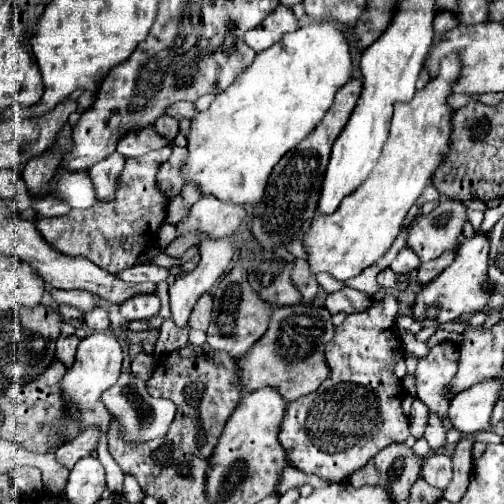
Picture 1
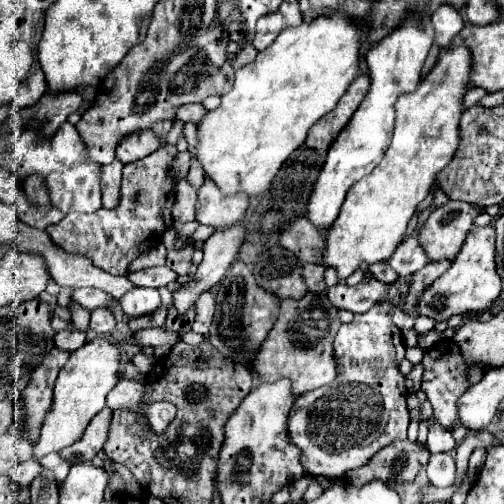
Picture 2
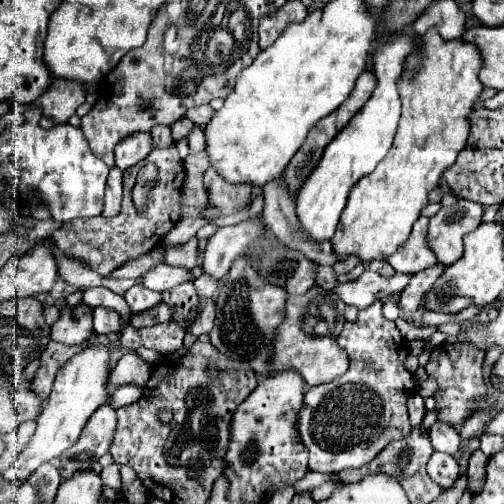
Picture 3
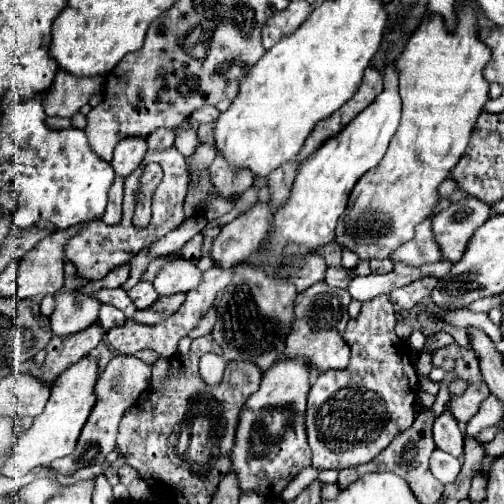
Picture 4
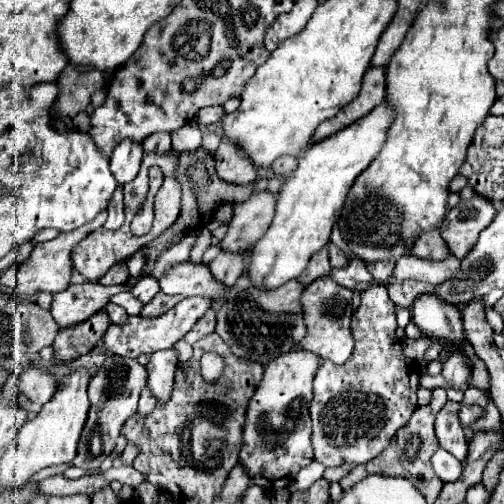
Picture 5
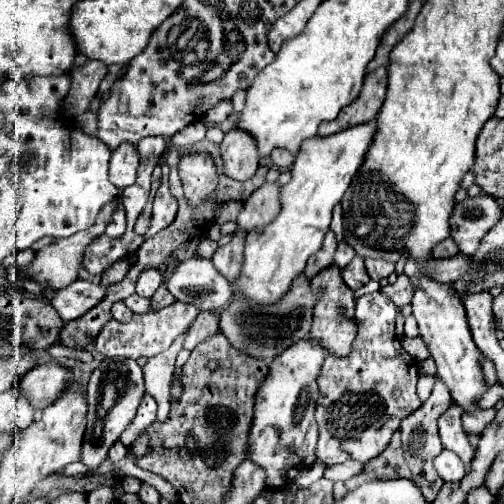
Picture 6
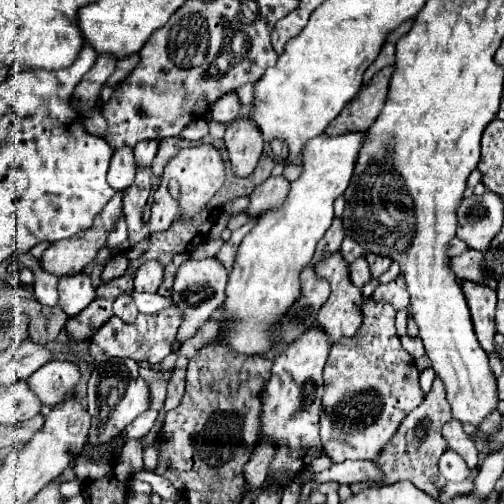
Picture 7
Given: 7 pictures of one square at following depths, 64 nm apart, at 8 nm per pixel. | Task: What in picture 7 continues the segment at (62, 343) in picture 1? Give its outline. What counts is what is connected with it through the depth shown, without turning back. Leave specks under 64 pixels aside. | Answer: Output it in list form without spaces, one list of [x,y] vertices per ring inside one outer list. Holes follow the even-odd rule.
[[[78,272],[72,276],[62,276],[58,282],[58,294],[60,294],[60,308],[68,316],[76,316],[94,298],[94,288],[90,284],[90,276],[84,272]]]

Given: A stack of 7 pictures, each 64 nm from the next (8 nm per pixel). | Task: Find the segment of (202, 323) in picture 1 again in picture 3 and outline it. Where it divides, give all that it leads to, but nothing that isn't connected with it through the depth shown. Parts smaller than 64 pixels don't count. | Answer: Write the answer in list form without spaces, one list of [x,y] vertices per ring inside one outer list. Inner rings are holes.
[[[208,300],[208,302],[204,304],[204,308],[202,308],[200,316],[198,316],[198,318],[196,318],[196,322],[192,324],[190,332],[192,332],[194,336],[200,336],[200,334],[208,334],[208,332],[212,330],[212,326],[214,326],[214,316],[216,316],[216,310],[214,310],[214,302],[212,302],[212,300]]]

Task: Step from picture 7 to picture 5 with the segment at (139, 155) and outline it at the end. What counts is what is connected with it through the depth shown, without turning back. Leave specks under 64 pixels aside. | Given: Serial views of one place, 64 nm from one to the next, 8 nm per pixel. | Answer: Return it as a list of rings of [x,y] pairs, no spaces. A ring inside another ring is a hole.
[[[156,132],[156,136],[148,136],[144,142],[142,142],[142,148],[144,148],[144,154],[166,154],[172,150],[170,146],[170,134],[168,132]]]

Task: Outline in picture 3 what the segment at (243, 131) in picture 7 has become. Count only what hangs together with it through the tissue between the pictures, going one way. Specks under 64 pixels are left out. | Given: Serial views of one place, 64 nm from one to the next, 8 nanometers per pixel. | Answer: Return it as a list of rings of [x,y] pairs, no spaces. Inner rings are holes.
[[[212,166],[204,172],[204,186],[208,190],[210,204],[218,208],[222,214],[232,214],[240,210],[250,200],[250,194],[252,194],[252,188],[248,182],[232,184],[224,180]]]

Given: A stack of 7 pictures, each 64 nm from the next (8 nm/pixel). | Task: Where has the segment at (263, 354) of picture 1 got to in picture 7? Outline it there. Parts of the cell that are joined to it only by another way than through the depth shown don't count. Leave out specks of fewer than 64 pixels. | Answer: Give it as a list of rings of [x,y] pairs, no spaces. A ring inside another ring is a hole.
[[[332,252],[324,260],[318,262],[318,270],[316,272],[320,272],[320,276],[328,278],[330,286],[332,286],[332,294],[330,294],[328,302],[324,304],[324,308],[320,308],[316,324],[326,328],[330,342],[340,340],[340,336],[354,336],[358,332],[360,324],[362,324],[362,308],[360,308],[360,304],[364,302],[364,296],[362,296],[360,288],[352,286],[350,272],[348,272],[348,262],[342,258],[340,252]]]

